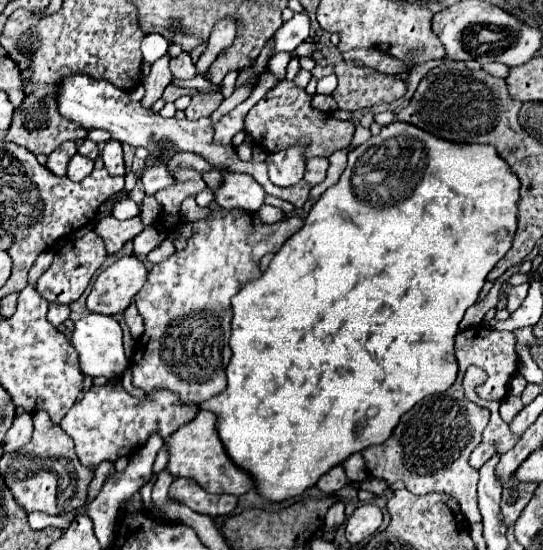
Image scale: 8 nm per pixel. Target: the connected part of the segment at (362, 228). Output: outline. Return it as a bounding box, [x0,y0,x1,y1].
[201,120,521,502]

